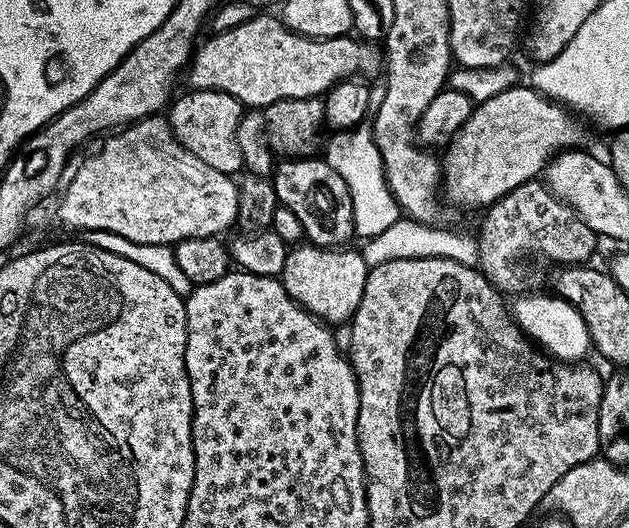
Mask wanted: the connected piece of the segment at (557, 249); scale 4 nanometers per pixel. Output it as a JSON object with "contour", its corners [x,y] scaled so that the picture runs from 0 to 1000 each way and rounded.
{"contour":[[[855,341],[814,356],[814,364],[785,383],[771,405],[766,438],[757,443],[760,504],[787,549],[804,561],[816,559],[824,553],[816,549],[828,545],[830,532],[843,519],[843,494],[849,481],[882,500],[916,504],[936,498],[936,489],[954,460],[952,445],[935,432],[935,424],[928,424],[924,409],[890,381],[873,352]]]}

